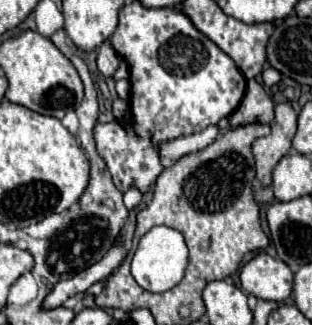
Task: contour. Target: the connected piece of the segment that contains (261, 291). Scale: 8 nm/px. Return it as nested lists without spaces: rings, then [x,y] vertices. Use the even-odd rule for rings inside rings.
[[[268,254],[254,256],[240,272],[242,290],[262,298],[282,302],[292,292],[292,270],[282,262]]]

